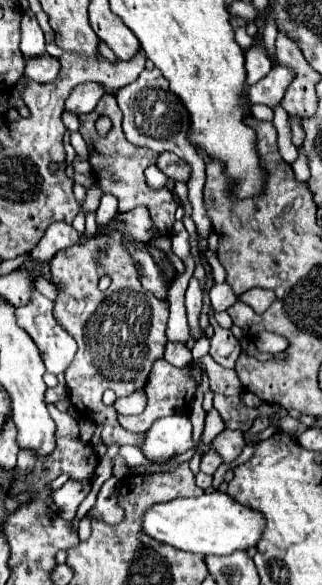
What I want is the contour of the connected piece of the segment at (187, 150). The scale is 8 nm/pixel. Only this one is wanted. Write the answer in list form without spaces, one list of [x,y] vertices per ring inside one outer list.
[[[156,67],[152,71],[140,73],[134,83],[122,87],[116,93],[116,101],[118,101],[118,107],[124,113],[122,129],[124,129],[124,135],[126,135],[126,139],[130,143],[134,143],[138,147],[148,147],[148,149],[152,149],[156,153],[172,151],[180,159],[190,163],[192,177],[188,181],[188,201],[192,205],[192,221],[194,221],[196,231],[200,235],[200,251],[202,251],[204,261],[208,261],[206,259],[206,247],[208,247],[208,235],[212,233],[212,223],[210,223],[210,219],[206,215],[204,195],[202,195],[204,181],[206,181],[206,163],[204,163],[204,157],[198,155],[198,149],[188,139],[190,115],[188,115],[186,107],[182,103],[178,103],[178,97],[174,93],[170,93],[166,77]]]

